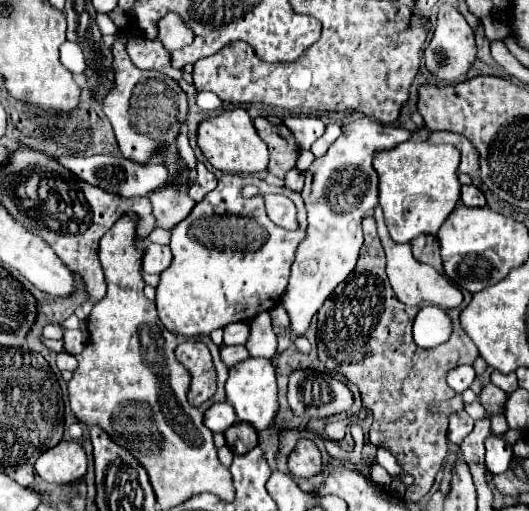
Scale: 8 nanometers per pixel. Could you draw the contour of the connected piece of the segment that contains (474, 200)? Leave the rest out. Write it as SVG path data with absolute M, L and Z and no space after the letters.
M461 186L461 202L471 208L481 208L485 206L485 196L475 186Z

